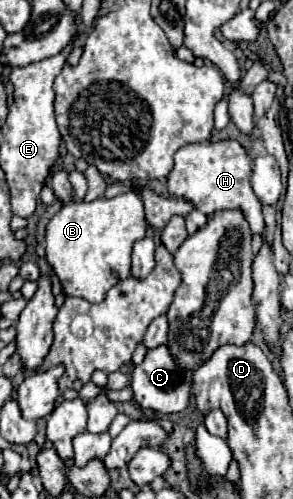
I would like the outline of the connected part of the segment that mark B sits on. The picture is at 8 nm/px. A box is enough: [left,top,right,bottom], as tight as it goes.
[46,192,146,304]

